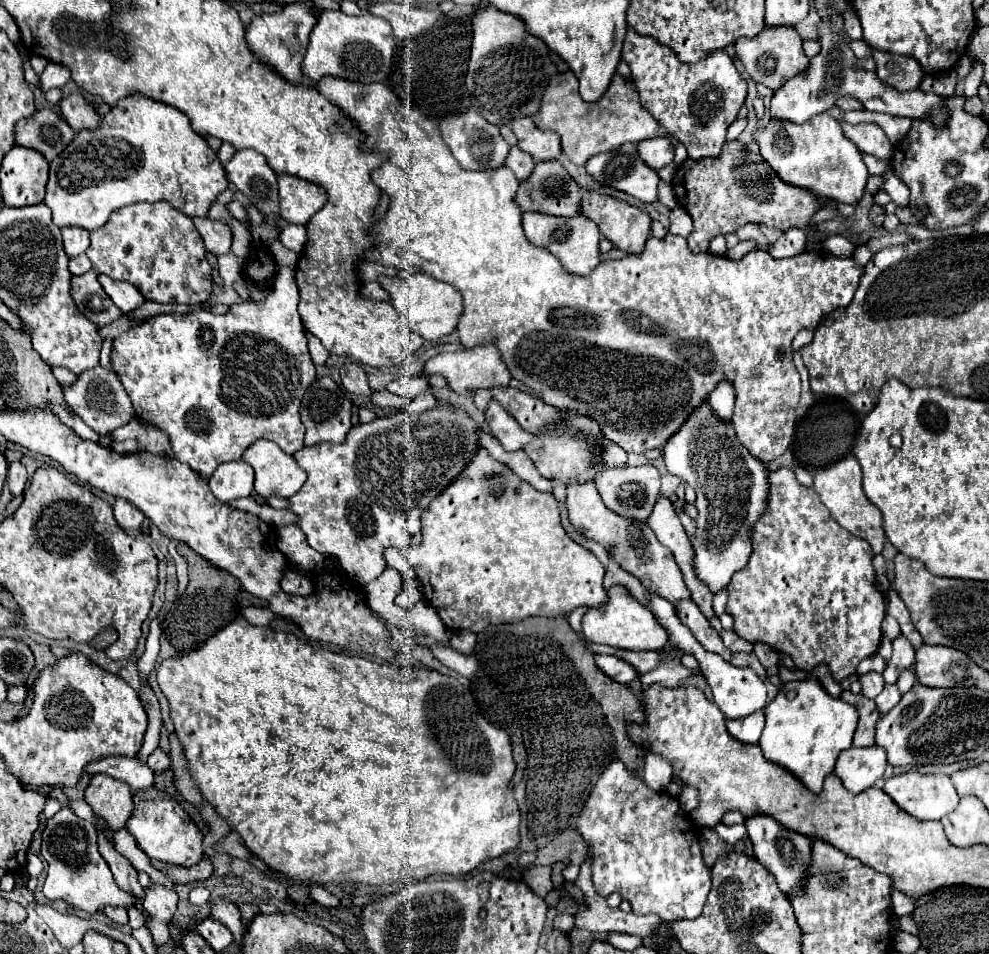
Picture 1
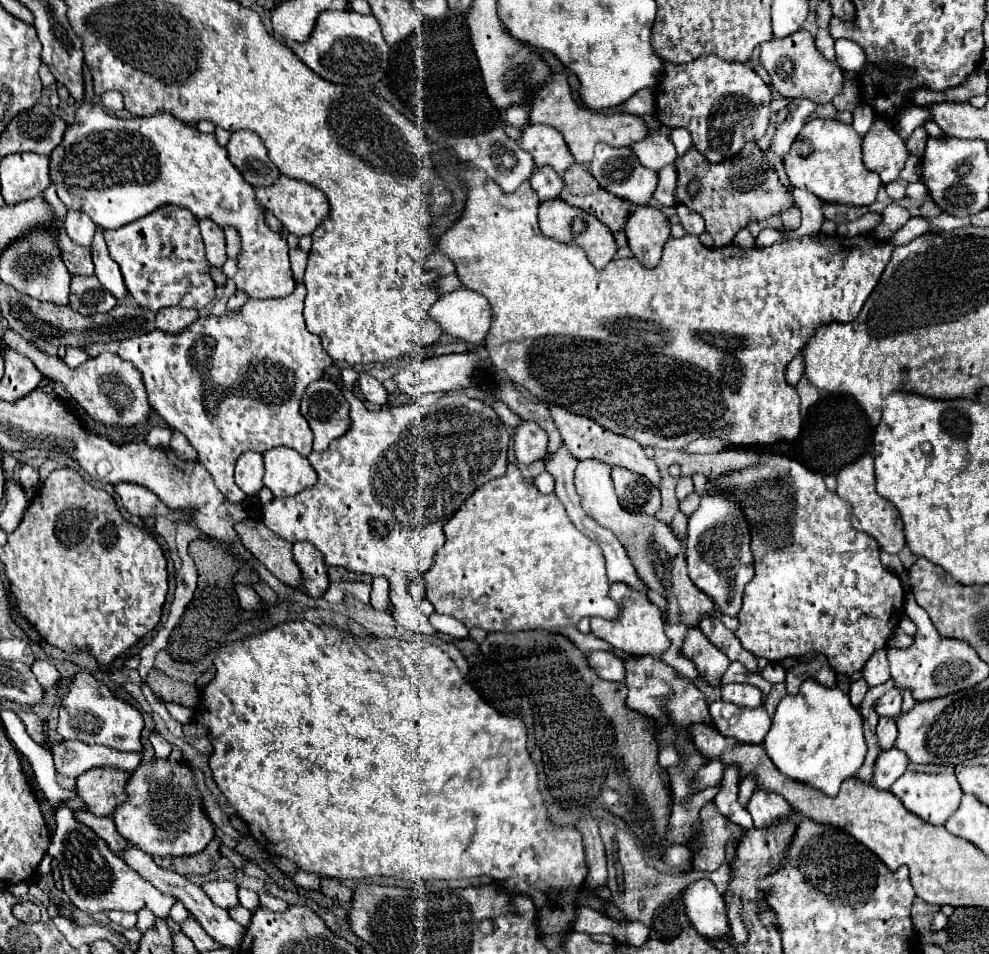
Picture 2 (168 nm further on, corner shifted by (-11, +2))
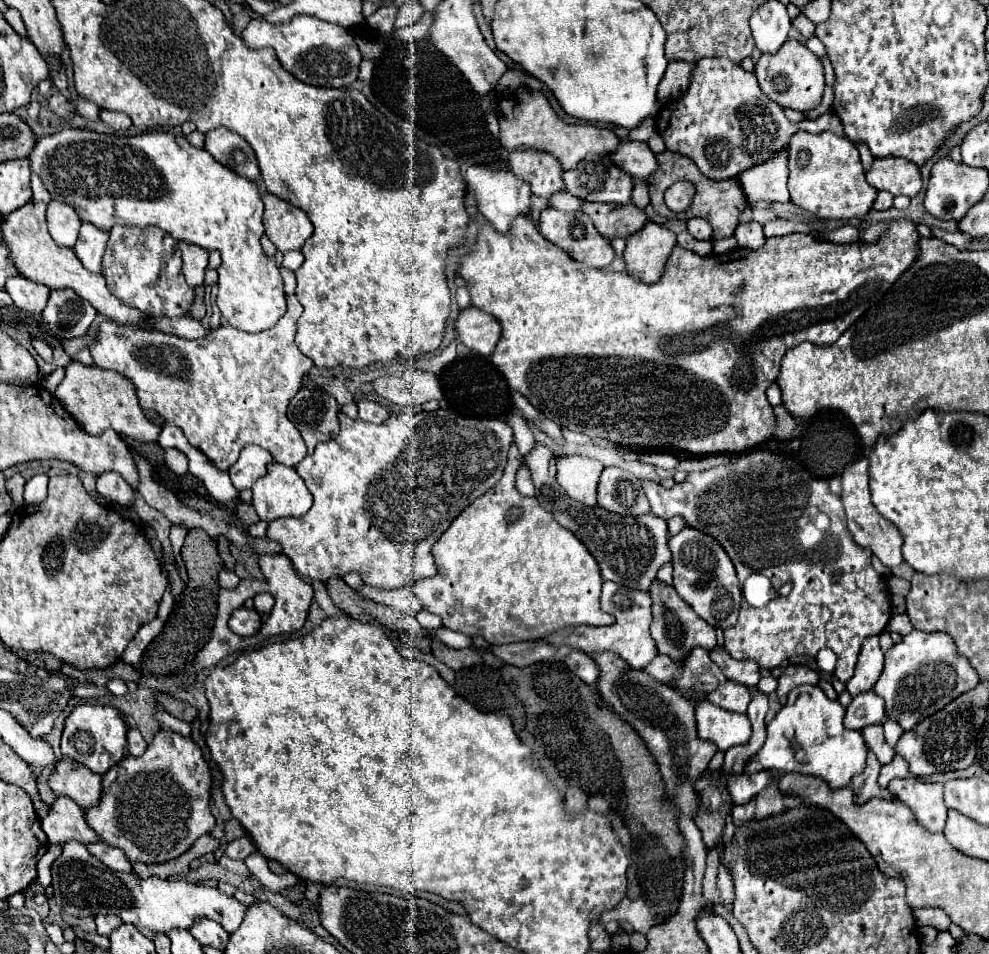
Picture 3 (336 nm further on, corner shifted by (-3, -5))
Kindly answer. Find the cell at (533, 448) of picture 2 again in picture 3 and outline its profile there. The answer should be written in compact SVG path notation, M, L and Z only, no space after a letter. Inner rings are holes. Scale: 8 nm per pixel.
M535 443L535 447L523 457L523 463L531 471L531 479L537 489L537 501L555 515L555 519L571 529L591 551L591 555L597 559L601 567L601 575L607 581L615 581L623 587L649 591L651 581L655 579L659 567L667 561L671 561L671 551L667 547L667 523L665 519L659 519L657 515L641 515L641 517L623 517L607 513L601 507L585 507L573 499L567 497L563 489L555 483L555 455L551 449L543 443Z

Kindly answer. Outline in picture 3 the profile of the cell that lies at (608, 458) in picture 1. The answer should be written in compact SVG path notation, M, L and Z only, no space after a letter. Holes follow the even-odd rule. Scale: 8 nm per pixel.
M751 451L735 457L729 465L689 473L683 483L671 489L649 479L641 479L641 483L657 517L671 519L681 515L689 527L713 535L731 557L741 583L753 573L769 577L775 597L761 609L743 601L737 623L725 631L725 649L733 659L751 659L759 663L759 667L773 669L781 665L781 661L797 655L817 657L817 653L827 647L837 655L833 675L843 683L853 677L863 641L883 633L891 619L891 595L885 581L871 565L871 551L859 547L847 531L839 495L829 493L823 479L811 477L787 457L769 451Z

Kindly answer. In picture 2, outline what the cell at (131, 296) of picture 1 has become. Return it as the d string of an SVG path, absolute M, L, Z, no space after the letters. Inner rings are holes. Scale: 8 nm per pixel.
M99 226L95 230L95 238L93 238L93 244L91 244L91 256L93 256L93 264L95 264L95 276L99 278L99 282L117 300L123 300L127 296L127 288L123 284L119 264L109 256L109 250L107 250L105 238L103 238L103 228L99 228Z

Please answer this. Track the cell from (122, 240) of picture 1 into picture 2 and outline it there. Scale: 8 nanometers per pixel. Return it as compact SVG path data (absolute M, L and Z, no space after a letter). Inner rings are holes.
M157 208L151 216L143 216L143 220L135 220L133 224L125 224L115 230L105 230L105 242L111 252L111 258L121 266L123 282L127 286L129 296L137 300L141 308L149 308L159 312L163 308L205 308L215 296L215 284L209 276L209 264L203 256L203 240L199 240L199 226L195 216L185 208Z

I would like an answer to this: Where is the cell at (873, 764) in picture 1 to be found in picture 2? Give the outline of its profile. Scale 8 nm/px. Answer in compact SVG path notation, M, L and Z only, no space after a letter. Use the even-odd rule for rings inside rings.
M897 748L883 750L875 764L873 786L879 790L889 790L891 784L907 770L907 766L909 766L909 760L907 760L905 752L897 750Z

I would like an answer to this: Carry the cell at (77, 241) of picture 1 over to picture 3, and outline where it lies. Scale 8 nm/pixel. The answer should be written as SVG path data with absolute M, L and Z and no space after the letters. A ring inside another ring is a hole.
M51 201L47 207L47 225L49 225L49 233L57 245L73 247L79 227L81 227L81 219L77 217L77 213L71 205Z

